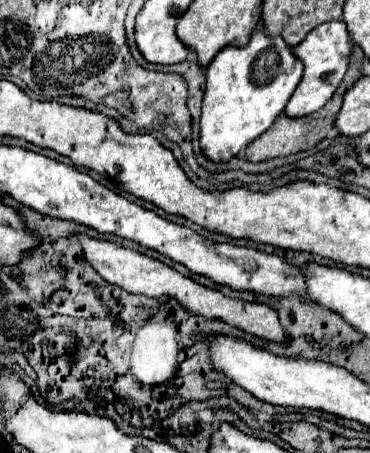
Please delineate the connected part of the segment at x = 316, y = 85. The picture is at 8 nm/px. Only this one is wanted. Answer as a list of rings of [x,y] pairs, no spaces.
[[[329,21],[319,27],[315,27],[299,45],[295,45],[293,55],[305,65],[303,79],[297,85],[293,99],[289,99],[289,107],[285,107],[285,115],[295,119],[295,117],[305,117],[315,111],[319,111],[335,93],[337,85],[341,83],[347,65],[349,65],[349,55],[351,55],[351,39],[345,29],[343,21]]]

